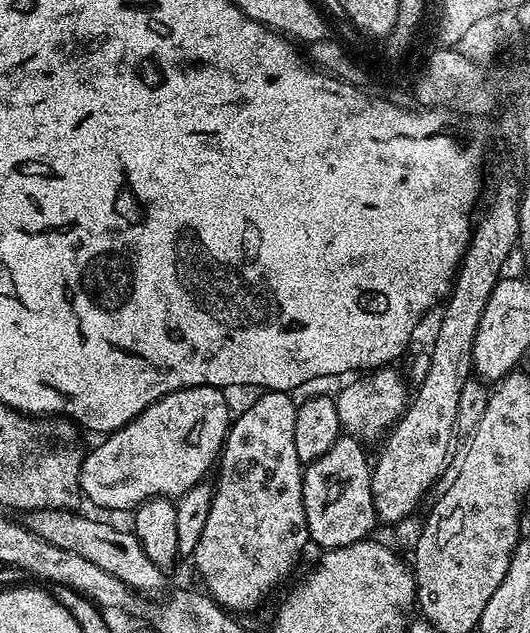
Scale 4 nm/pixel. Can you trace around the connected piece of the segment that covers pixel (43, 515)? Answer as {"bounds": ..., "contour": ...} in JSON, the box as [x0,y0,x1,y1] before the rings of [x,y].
{"bounds":[26,508,165,596],"contour":[[[63,508],[50,510],[34,510],[27,515],[26,525],[42,540],[54,544],[58,548],[66,548],[66,552],[78,552],[78,556],[90,560],[90,564],[98,564],[102,572],[110,572],[110,576],[118,576],[122,584],[126,584],[136,593],[145,596],[156,596],[164,586],[165,571],[150,556],[146,556],[146,548],[136,538],[131,529],[119,530],[108,522],[99,522],[96,518],[83,518],[80,512]]]}

